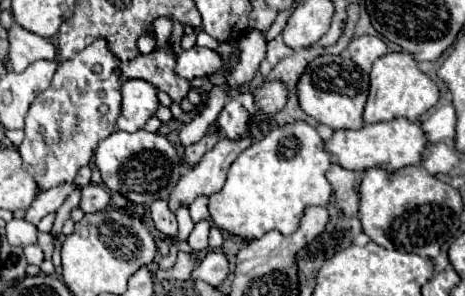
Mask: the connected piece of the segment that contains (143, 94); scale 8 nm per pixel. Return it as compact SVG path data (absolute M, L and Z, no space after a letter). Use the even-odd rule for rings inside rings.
M129 79L121 87L121 113L117 129L137 131L143 129L145 121L155 115L159 107L157 89L141 79Z

